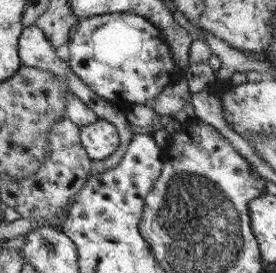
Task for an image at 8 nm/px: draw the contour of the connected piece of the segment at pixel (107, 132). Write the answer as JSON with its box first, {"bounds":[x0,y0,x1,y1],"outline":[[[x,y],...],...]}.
{"bounds":[79,119,119,163],"outline":[[[97,119],[95,122],[79,128],[81,147],[92,163],[109,157],[119,146],[119,137],[115,126],[108,121]]]}

